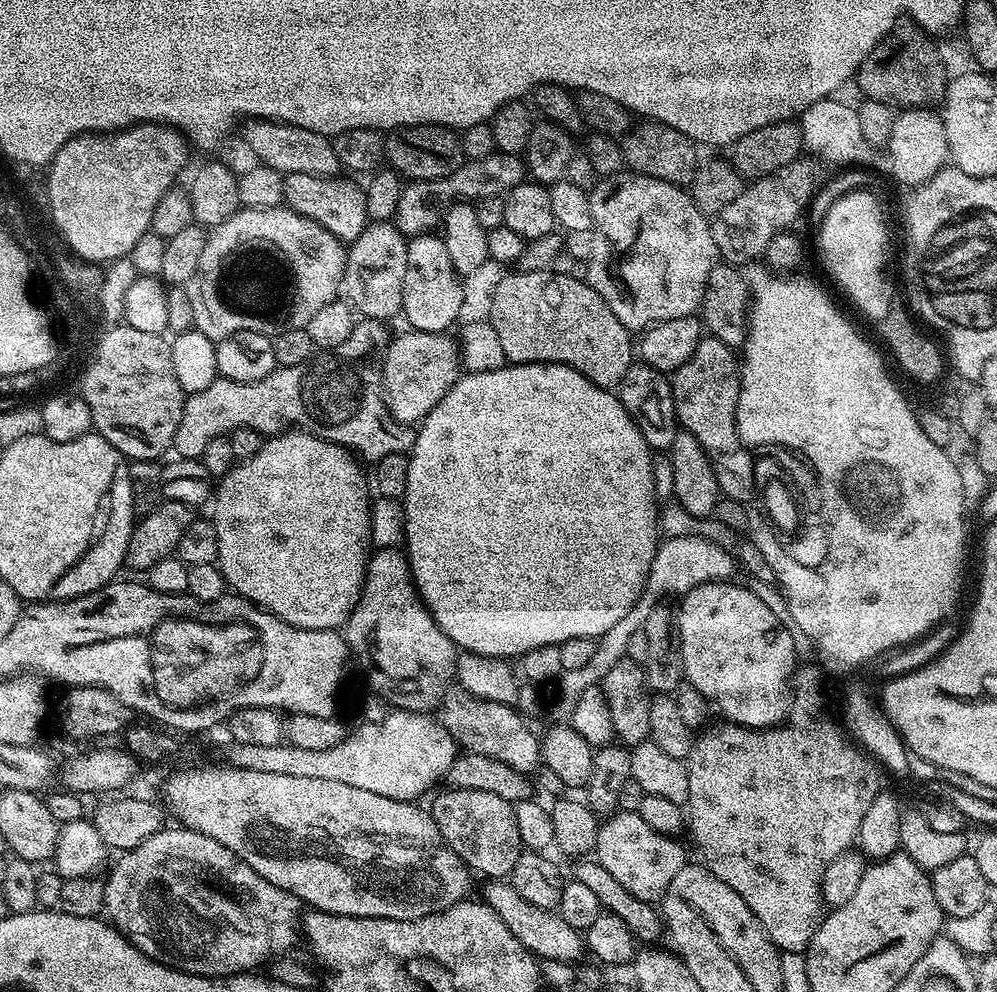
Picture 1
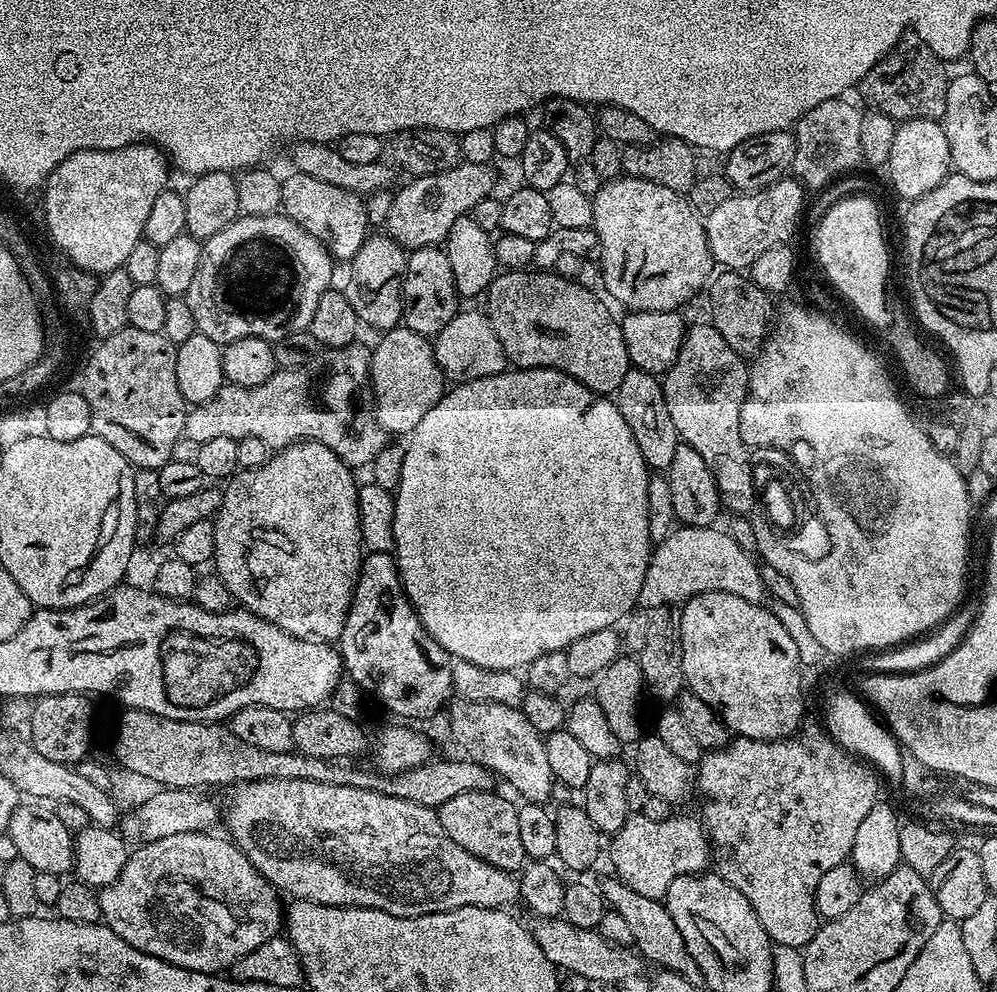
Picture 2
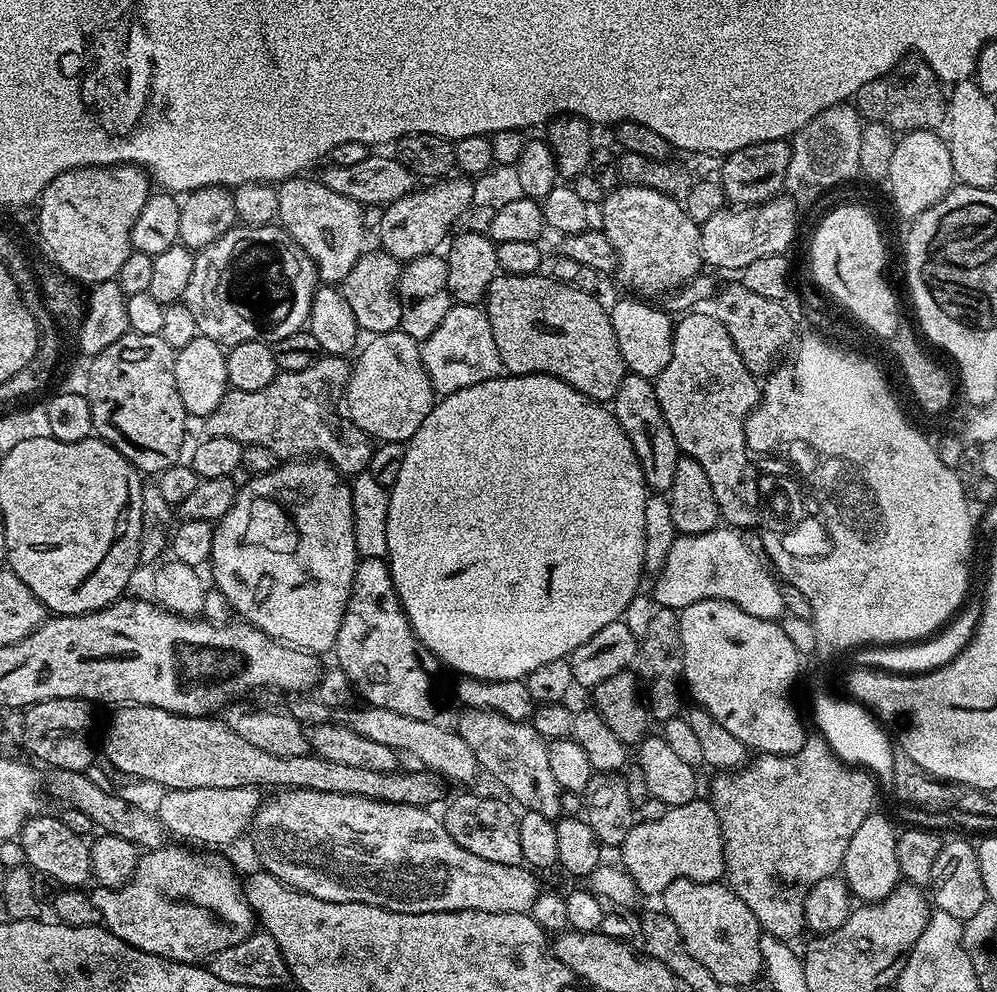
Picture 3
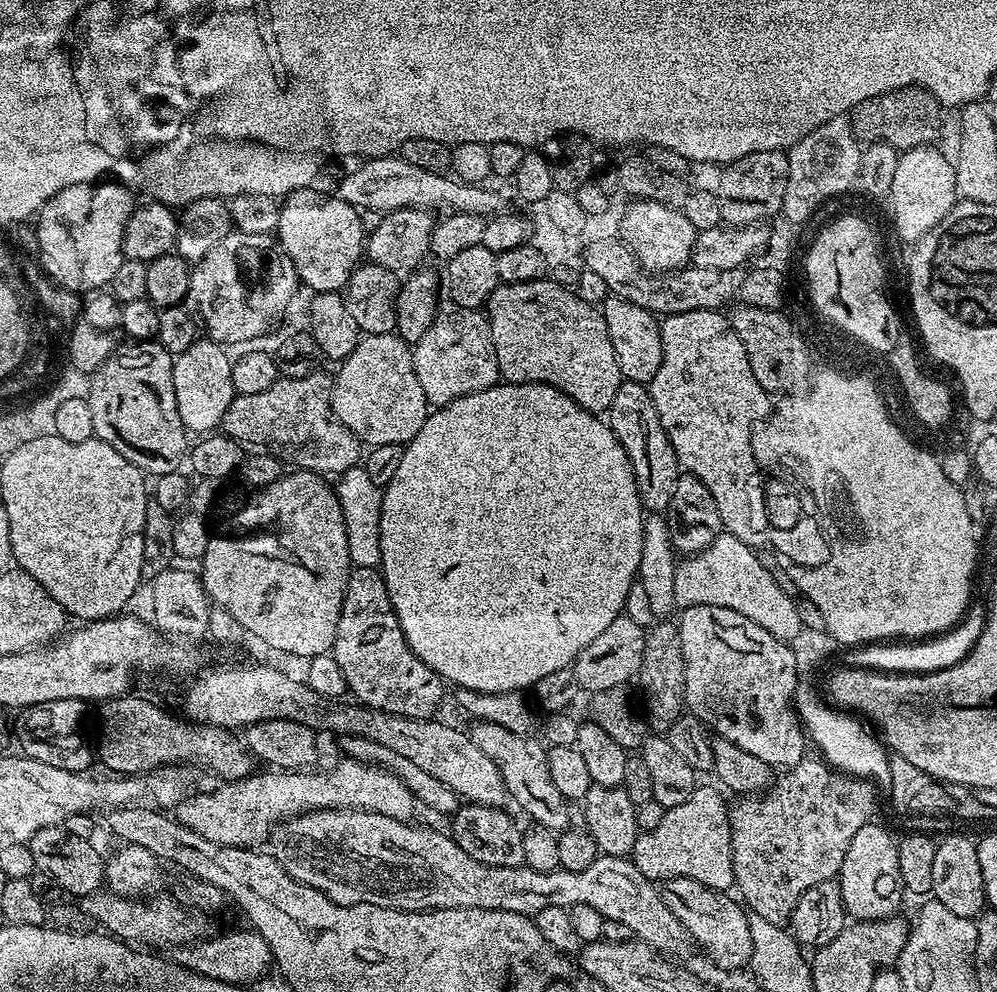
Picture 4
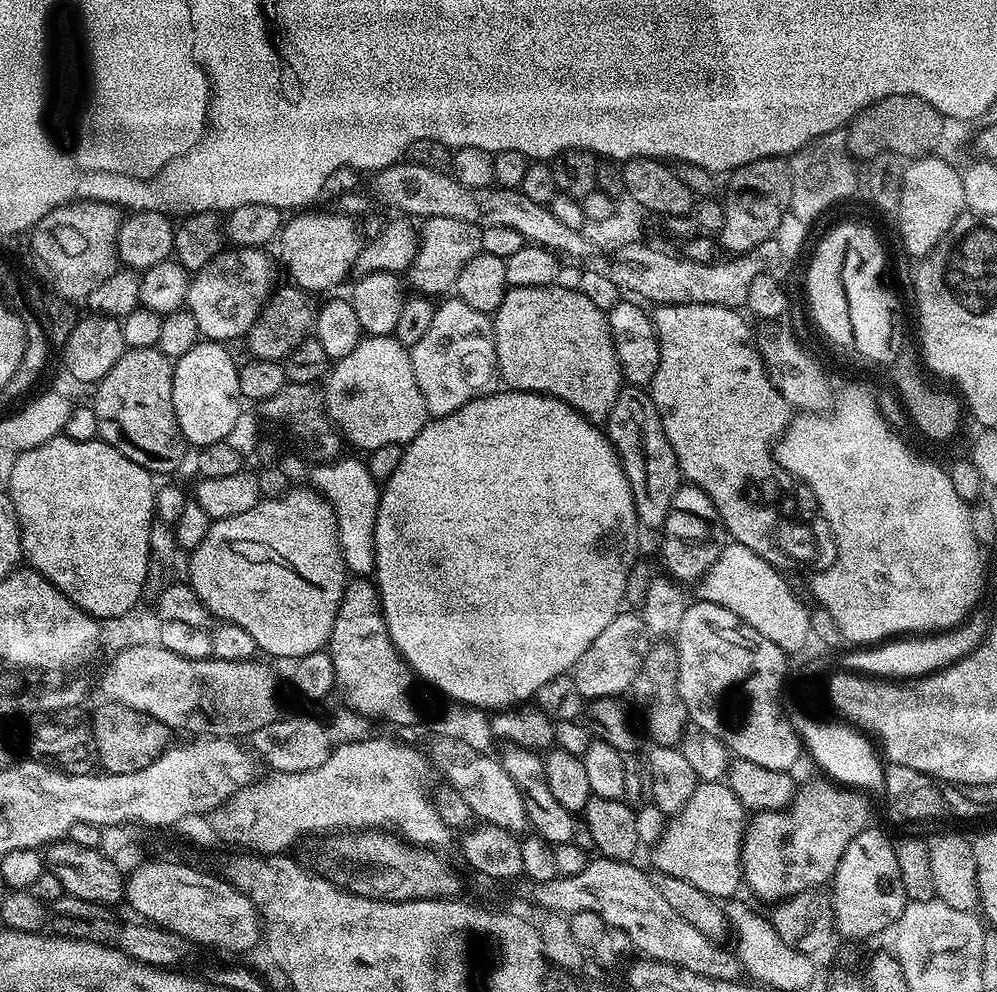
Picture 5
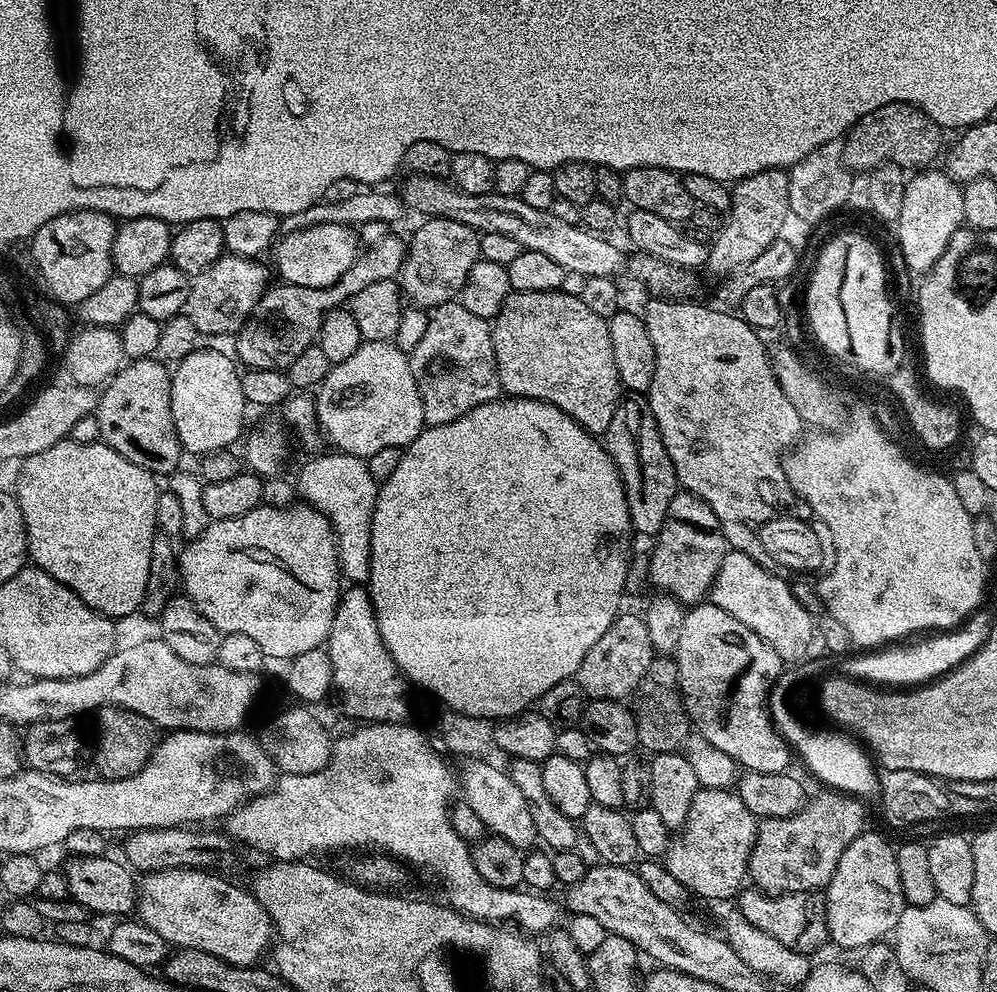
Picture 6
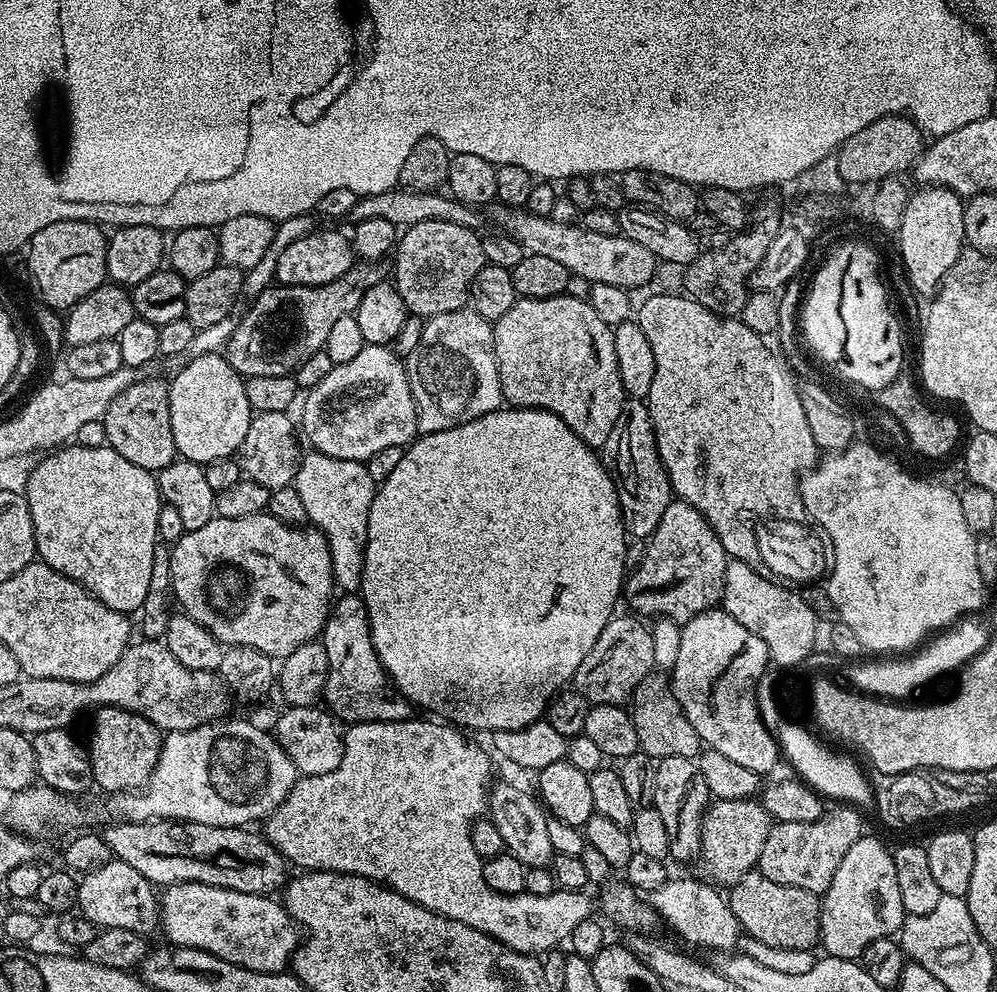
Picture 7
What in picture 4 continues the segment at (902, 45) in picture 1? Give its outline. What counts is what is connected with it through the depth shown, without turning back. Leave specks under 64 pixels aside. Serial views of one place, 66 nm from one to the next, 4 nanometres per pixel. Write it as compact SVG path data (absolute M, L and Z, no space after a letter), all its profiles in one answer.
M913 86L866 98L866 102L852 109L850 119L853 133L860 142L879 142L903 150L936 142L940 136L940 111L942 105L932 92Z

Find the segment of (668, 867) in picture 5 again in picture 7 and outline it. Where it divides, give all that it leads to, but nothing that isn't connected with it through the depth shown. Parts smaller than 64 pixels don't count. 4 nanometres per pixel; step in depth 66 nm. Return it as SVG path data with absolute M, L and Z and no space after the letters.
M713 799L705 808L704 819L700 822L698 860L704 863L705 870L713 876L711 879L717 885L737 884L741 878L759 865L762 846L766 846L766 838L773 823L774 819L763 808L759 799Z

